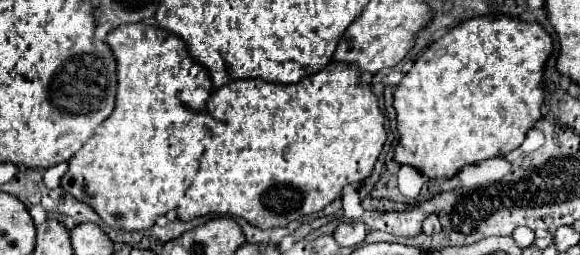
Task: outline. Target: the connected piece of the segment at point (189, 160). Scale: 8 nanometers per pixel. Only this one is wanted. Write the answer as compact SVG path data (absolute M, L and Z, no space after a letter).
M153 24L119 26L111 30L103 42L111 46L117 62L115 110L97 126L79 154L69 160L69 170L61 178L61 188L79 202L91 206L105 226L113 230L147 230L159 216L177 208L177 200L191 186L199 170L199 158L209 136L205 126L205 100L213 84L207 70L189 56L185 42Z

